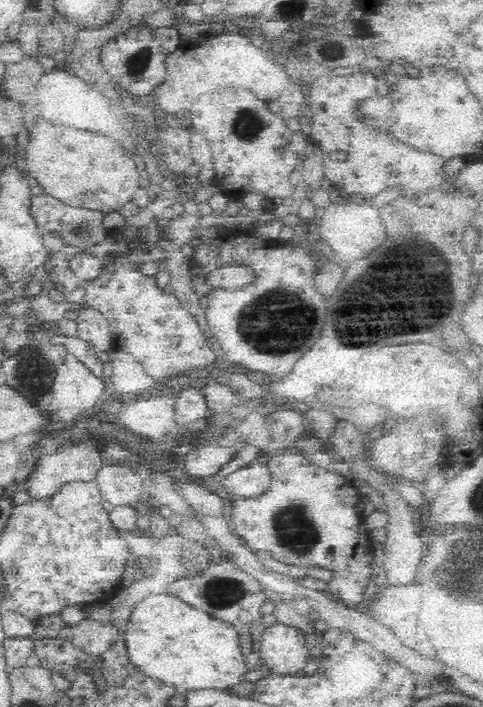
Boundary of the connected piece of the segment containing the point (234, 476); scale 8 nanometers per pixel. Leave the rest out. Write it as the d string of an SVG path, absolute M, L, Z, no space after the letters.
M265 459L251 462L246 468L240 468L228 476L224 476L216 487L229 499L252 498L260 496L271 484L271 470Z

